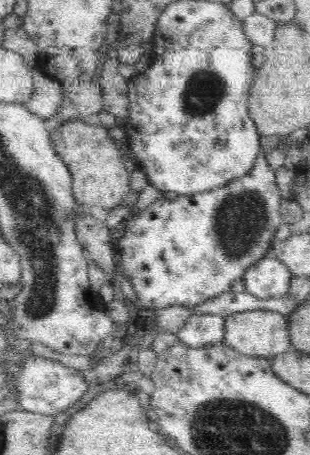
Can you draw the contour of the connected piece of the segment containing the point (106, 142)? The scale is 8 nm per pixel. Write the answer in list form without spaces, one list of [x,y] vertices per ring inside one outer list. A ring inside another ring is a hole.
[[[82,119],[51,125],[52,147],[72,175],[72,194],[78,204],[88,209],[100,206],[104,210],[120,207],[130,189],[130,174],[120,154],[120,149],[108,135],[108,129],[86,123]]]

